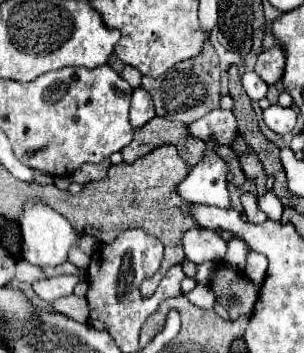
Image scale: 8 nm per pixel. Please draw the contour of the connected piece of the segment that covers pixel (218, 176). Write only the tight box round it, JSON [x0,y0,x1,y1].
[177,141,231,207]

